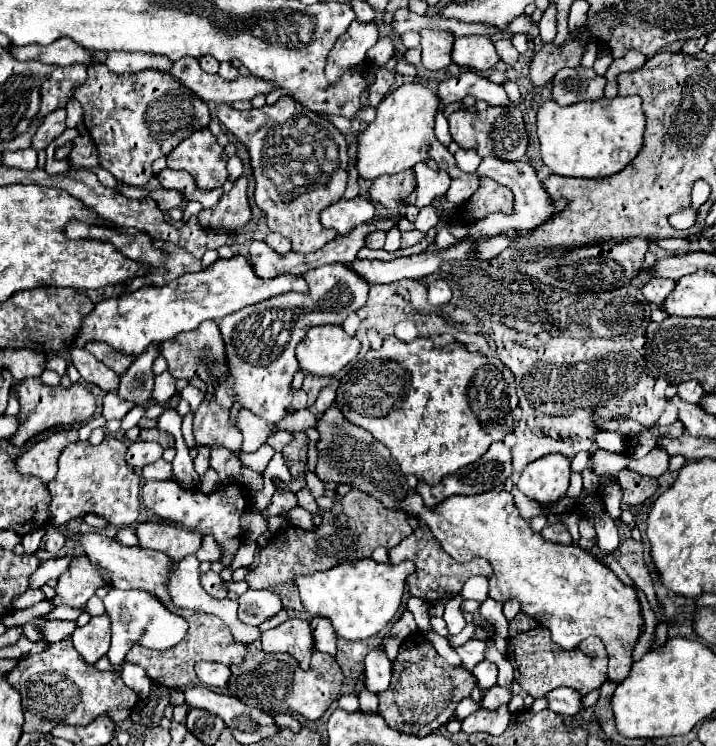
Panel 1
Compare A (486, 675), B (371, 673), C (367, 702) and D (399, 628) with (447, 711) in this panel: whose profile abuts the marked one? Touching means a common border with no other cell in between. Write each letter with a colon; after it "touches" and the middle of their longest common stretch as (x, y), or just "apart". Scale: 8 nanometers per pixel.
A: touches (474, 678)
B: touches (389, 679)
C: touches (377, 703)
D: touches (410, 636)

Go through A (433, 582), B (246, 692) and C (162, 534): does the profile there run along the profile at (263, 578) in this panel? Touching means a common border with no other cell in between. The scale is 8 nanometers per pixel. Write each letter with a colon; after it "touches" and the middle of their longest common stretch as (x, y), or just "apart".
A: touches (400, 540)
B: apart
C: apart

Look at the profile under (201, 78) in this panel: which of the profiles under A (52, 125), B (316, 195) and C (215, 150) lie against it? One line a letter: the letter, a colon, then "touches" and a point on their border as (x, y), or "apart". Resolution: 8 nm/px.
A: apart
B: touches (224, 103)
C: apart

